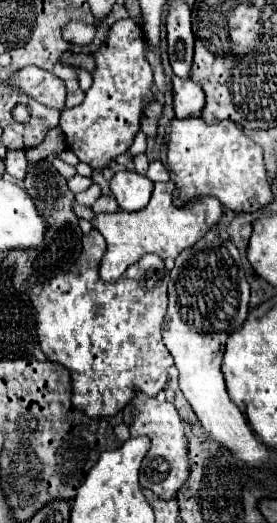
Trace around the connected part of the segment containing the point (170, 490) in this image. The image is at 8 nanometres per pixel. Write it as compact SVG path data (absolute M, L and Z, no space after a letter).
M139 390L135 398L123 408L123 422L129 426L131 436L149 436L151 448L141 462L139 482L141 486L153 490L163 500L175 496L175 492L185 484L189 476L189 456L187 456L187 440L185 430L179 418L177 408L171 402L159 402L157 398L145 396Z

